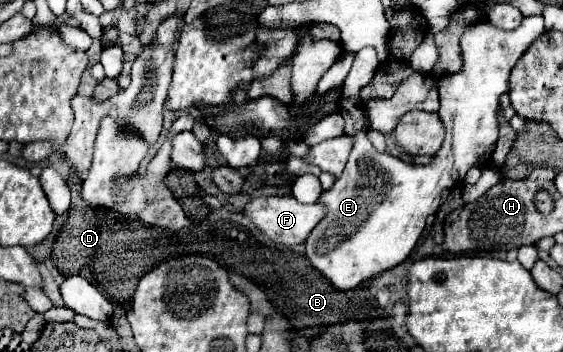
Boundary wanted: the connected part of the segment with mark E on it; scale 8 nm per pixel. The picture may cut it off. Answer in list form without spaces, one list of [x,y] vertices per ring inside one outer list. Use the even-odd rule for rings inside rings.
[[[526,16],[522,24],[514,30],[498,30],[496,26],[490,26],[488,20],[480,20],[474,26],[466,28],[462,38],[460,38],[460,48],[462,48],[462,70],[458,74],[446,74],[438,78],[438,92],[440,92],[440,110],[438,116],[444,124],[444,144],[436,152],[434,160],[426,166],[410,166],[408,162],[390,156],[386,152],[376,152],[372,148],[372,142],[368,140],[366,132],[366,116],[362,114],[362,100],[360,100],[360,90],[372,80],[376,68],[378,68],[378,58],[372,48],[364,48],[356,54],[354,64],[342,84],[342,116],[346,120],[346,136],[354,140],[348,164],[344,168],[344,174],[336,180],[336,184],[328,190],[322,190],[318,202],[328,208],[326,216],[310,236],[306,238],[306,256],[312,262],[314,268],[318,268],[338,290],[352,290],[360,282],[370,280],[372,276],[386,272],[400,262],[408,258],[412,248],[416,246],[424,226],[426,218],[438,210],[442,204],[442,198],[446,190],[452,190],[454,186],[464,182],[464,176],[470,168],[482,166],[484,162],[490,160],[496,140],[498,140],[498,106],[500,106],[500,96],[508,92],[508,76],[518,58],[524,54],[524,50],[534,42],[544,32],[544,18],[542,16]]]

